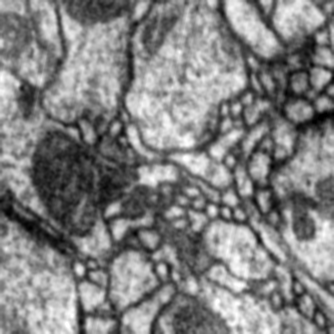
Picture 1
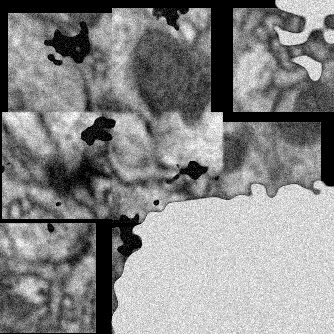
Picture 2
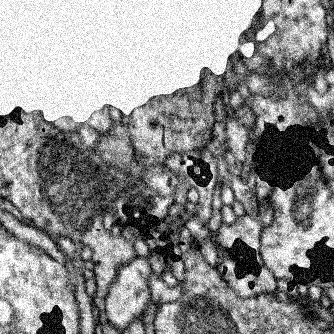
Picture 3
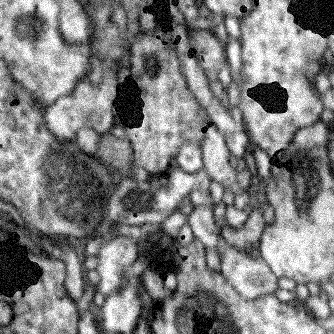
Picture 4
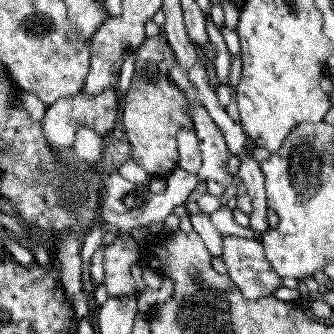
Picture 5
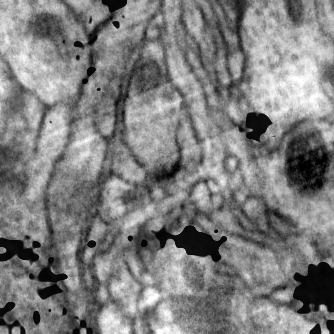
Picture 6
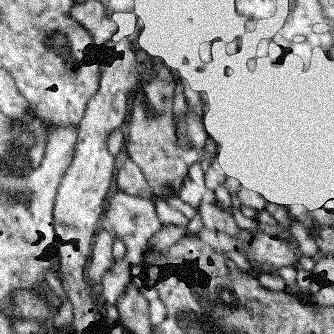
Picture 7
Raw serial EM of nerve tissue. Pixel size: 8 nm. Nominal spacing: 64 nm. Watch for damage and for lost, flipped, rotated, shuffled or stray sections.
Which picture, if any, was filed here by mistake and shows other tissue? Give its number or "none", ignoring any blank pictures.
none

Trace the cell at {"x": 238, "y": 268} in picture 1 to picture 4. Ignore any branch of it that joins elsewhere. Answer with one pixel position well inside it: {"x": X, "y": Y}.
{"x": 248, "y": 237}

